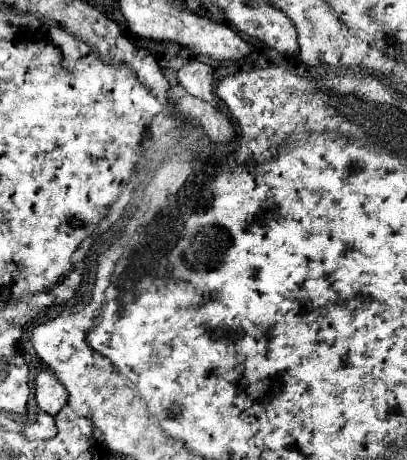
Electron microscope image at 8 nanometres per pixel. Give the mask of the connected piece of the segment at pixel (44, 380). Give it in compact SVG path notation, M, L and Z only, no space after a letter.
M48 369L36 377L36 403L48 415L56 415L68 403L68 391Z

